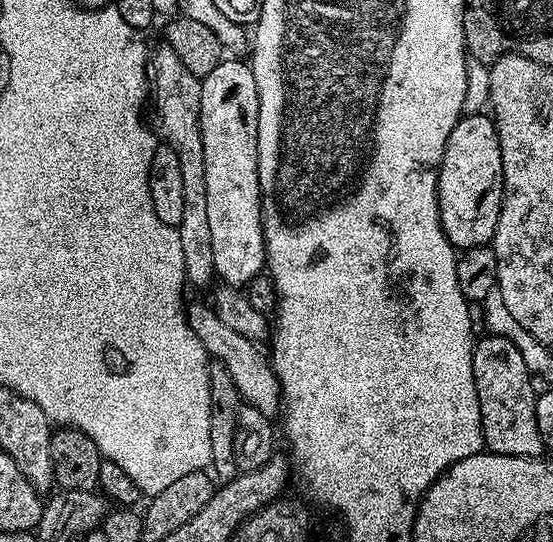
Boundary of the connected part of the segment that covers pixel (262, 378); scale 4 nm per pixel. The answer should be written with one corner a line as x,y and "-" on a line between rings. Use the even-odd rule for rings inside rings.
202,303
185,304
186,324
192,329
198,340
204,345
207,356
213,362
223,363
236,389
239,400
245,406
255,407
264,415
277,416
280,411
280,392
278,389
278,379
274,376
274,370
270,366
267,356
264,354
257,342
240,333
228,329
228,325
220,322
220,317
216,317
213,306

